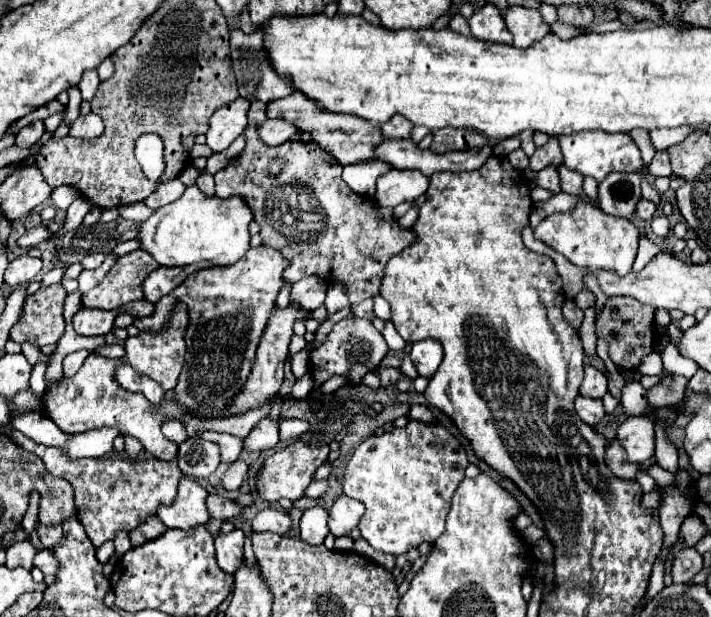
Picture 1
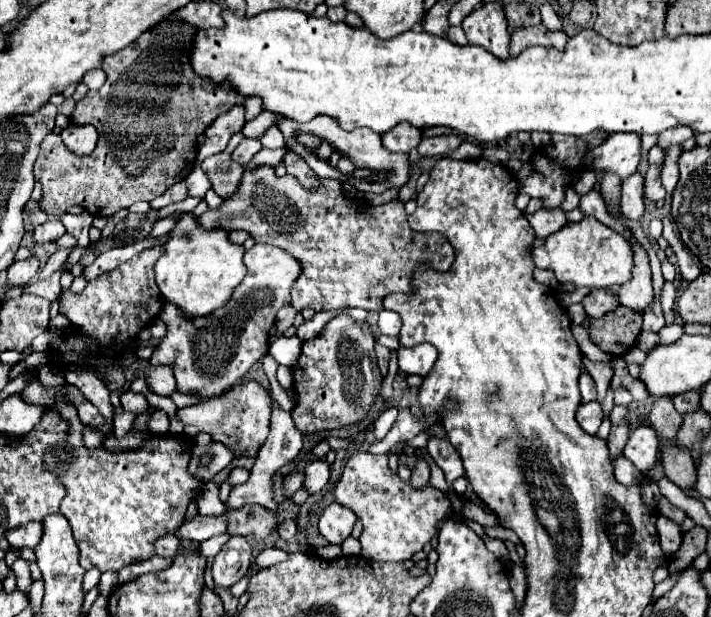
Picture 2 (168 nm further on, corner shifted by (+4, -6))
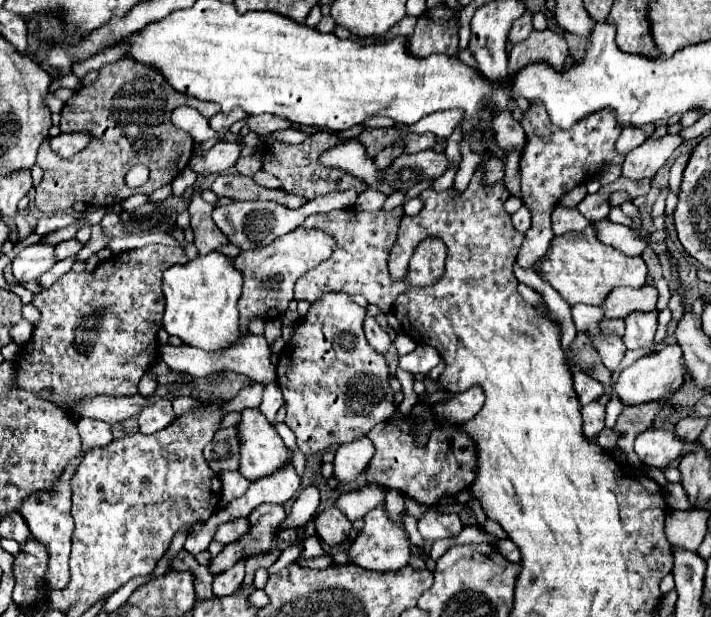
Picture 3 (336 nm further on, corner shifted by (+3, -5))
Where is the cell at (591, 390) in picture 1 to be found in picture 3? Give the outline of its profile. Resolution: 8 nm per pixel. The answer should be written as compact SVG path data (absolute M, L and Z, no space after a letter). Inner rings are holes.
M574 368L574 388L582 406L592 400L598 400L604 394L604 384L598 384L598 380L588 376L580 368Z

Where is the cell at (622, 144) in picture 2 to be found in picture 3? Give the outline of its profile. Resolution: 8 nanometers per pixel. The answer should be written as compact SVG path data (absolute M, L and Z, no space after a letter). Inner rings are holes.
M624 128L618 142L616 142L616 152L626 156L630 150L644 144L644 140L646 140L646 134L642 128Z

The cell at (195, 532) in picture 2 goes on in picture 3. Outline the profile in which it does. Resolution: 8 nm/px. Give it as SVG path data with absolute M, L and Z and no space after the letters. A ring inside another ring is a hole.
M238 518L238 520L230 520L224 522L216 528L212 540L220 542L220 544L230 544L234 540L238 540L240 536L244 536L244 532L248 530L248 520L246 518Z

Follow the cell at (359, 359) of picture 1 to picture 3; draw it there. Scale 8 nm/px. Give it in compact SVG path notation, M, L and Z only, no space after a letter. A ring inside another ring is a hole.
M342 292L324 296L320 304L312 304L308 316L298 322L292 340L280 352L278 384L286 402L286 424L296 434L300 452L316 454L328 446L340 446L364 436L372 426L386 422L394 414L394 392L388 382L386 360L368 344L362 322L366 310Z

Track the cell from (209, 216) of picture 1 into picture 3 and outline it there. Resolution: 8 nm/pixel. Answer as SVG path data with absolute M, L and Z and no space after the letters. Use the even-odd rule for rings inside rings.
M210 252L206 256L196 256L186 264L174 264L164 270L162 278L162 292L166 298L166 312L164 312L164 330L168 334L176 334L188 346L196 346L202 350L222 350L238 340L238 308L236 302L242 290L242 272L234 266L232 258L222 252Z

